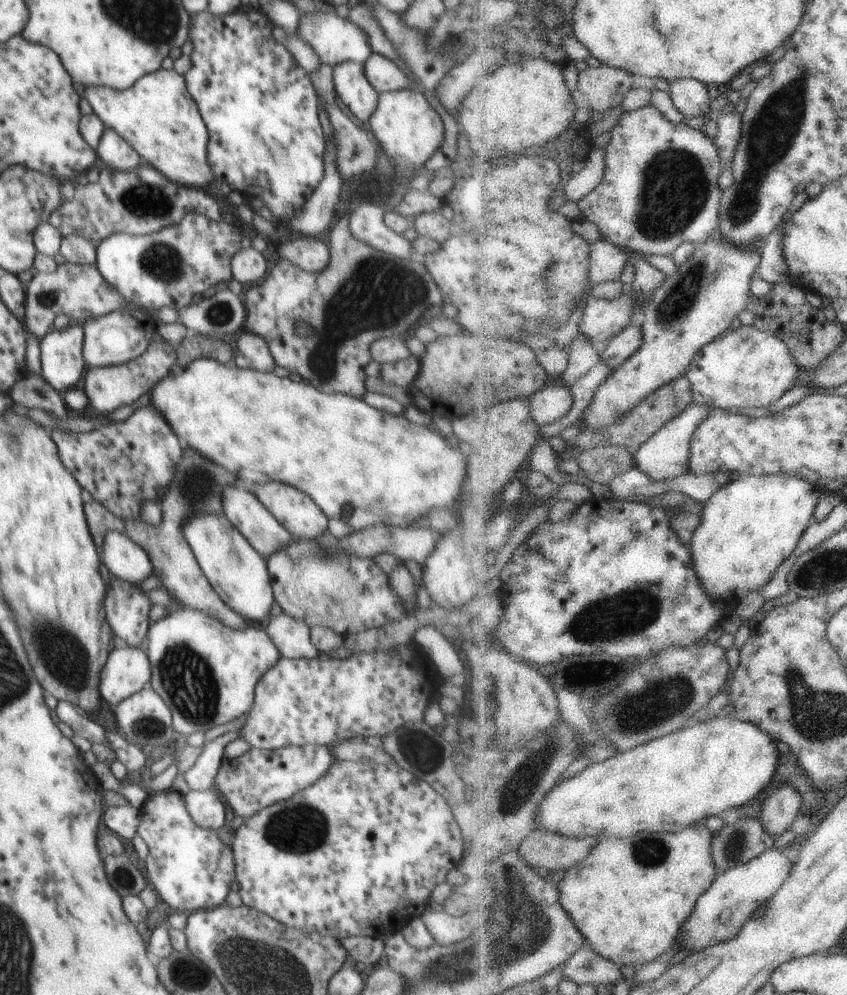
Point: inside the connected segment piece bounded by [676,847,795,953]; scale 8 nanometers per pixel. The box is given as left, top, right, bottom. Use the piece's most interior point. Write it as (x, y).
(721, 915)

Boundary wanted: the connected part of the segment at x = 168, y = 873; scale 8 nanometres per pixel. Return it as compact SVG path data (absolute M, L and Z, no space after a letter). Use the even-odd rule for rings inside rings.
M164 791L153 798L147 797L140 810L142 820L140 820L137 834L149 848L144 865L148 872L148 884L157 896L160 896L173 910L183 910L186 914L226 904L225 900L231 891L231 884L235 881L235 862L231 848L220 840L219 831L212 832L212 830L204 830L196 826L192 822L192 816L186 810L184 797L180 792Z

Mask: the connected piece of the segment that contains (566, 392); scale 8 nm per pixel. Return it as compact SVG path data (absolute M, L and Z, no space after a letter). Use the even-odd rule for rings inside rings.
M562 384L549 385L532 398L532 414L541 426L566 418L572 406L574 406L574 394L568 386Z

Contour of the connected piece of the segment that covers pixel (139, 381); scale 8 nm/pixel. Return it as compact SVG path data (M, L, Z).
M156 337L144 351L144 354L137 356L136 360L131 360L126 364L118 364L118 366L89 367L84 376L83 389L89 399L89 404L84 409L84 414L80 420L88 419L100 422L103 420L103 416L108 416L124 404L132 404L136 401L143 403L148 390L152 390L154 384L158 384L164 376L173 370L176 361L176 347L172 343Z

